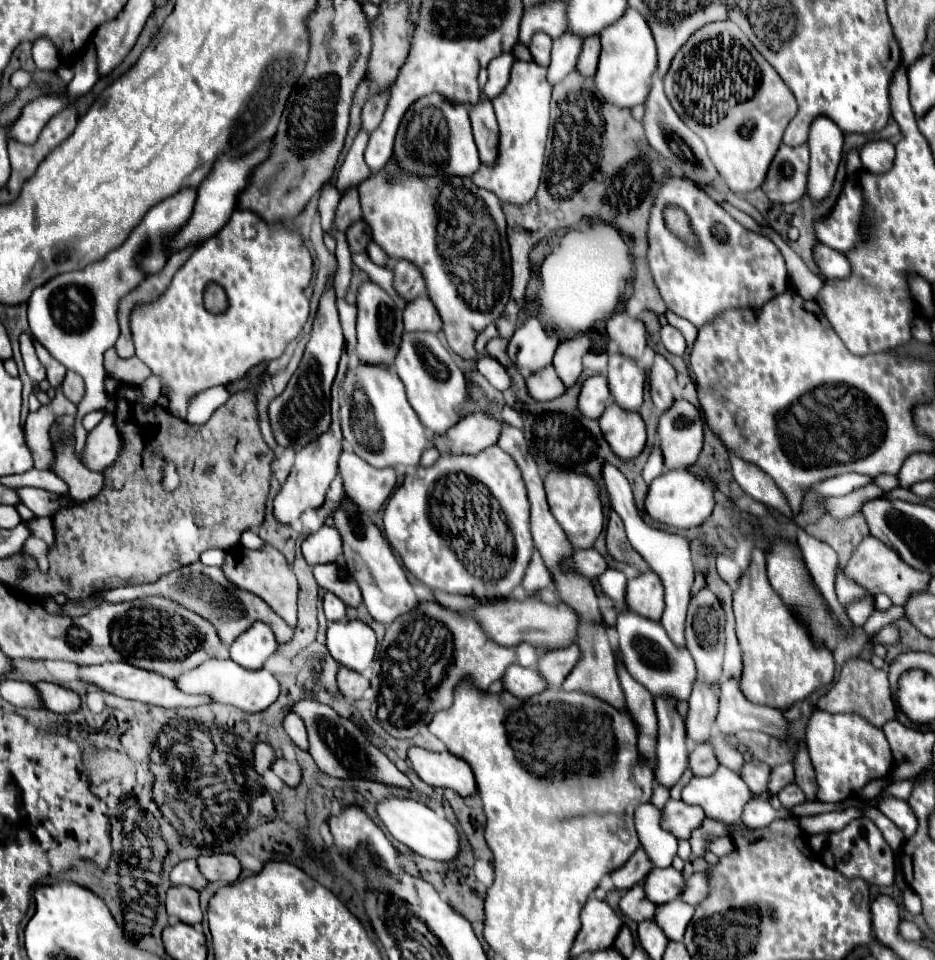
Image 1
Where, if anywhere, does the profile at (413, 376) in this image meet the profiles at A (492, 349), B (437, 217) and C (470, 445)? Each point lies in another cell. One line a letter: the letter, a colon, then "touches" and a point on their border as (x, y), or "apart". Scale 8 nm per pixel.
A: apart
B: touches (448, 347)
C: touches (448, 428)

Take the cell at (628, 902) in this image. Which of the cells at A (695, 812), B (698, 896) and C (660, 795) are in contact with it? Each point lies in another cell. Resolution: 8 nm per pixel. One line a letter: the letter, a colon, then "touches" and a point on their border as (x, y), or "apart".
A: apart
B: apart
C: apart

